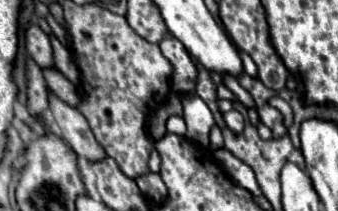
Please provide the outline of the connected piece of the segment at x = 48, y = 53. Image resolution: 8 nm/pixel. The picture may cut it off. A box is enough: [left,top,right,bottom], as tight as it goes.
[25,25,55,69]

